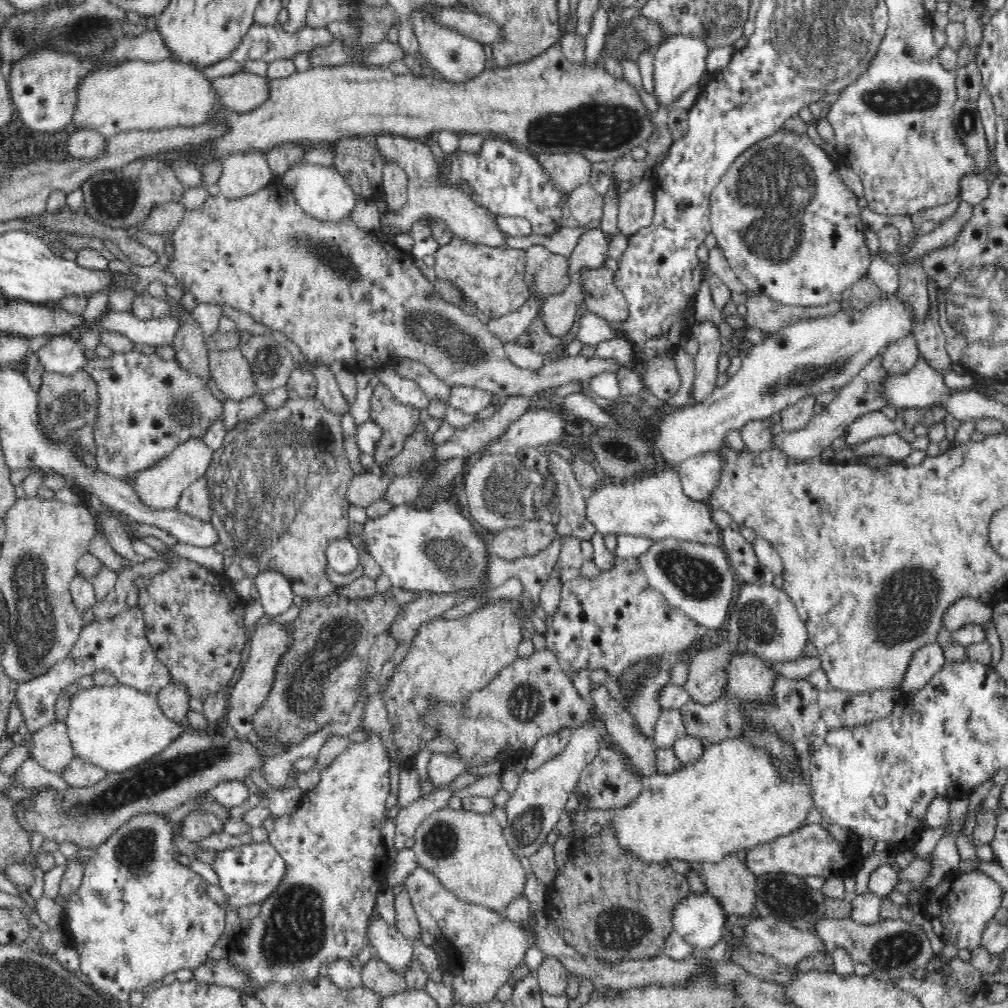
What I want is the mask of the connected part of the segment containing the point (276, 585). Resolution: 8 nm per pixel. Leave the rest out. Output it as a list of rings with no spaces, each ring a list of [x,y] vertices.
[[[263,569],[256,575],[254,584],[257,598],[265,613],[276,616],[292,606],[295,597],[291,581],[274,569]]]

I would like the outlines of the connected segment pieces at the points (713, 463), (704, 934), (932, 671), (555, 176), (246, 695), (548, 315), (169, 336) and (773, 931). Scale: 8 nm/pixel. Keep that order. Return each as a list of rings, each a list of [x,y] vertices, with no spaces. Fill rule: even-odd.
[[[716,450],[708,451],[677,466],[684,495],[692,501],[708,503],[720,483],[725,468],[723,456],[719,456]]]
[[[706,893],[686,895],[671,910],[673,930],[696,952],[717,947],[725,936],[728,914]]]
[[[937,642],[918,648],[914,652],[914,656],[908,664],[908,670],[904,674],[904,680],[897,690],[902,690],[905,694],[922,690],[933,676],[940,672],[945,663],[944,649]]]
[[[530,153],[538,159],[554,186],[565,196],[577,186],[590,182],[591,162],[580,153]]]
[[[269,621],[268,624],[256,626],[256,630],[254,630],[254,634],[252,634],[252,638],[248,643],[248,660],[244,664],[240,679],[230,690],[230,698],[228,698],[227,713],[225,715],[228,726],[236,731],[238,738],[247,738],[255,730],[253,728],[253,716],[264,705],[264,701],[267,699],[273,685],[276,665],[289,649],[292,639],[291,632],[286,630],[283,624]]]
[[[572,278],[566,288],[559,293],[548,295],[538,308],[544,330],[552,337],[564,338],[576,320],[576,310],[584,304],[582,283]]]
[[[108,307],[106,314],[102,314],[92,323],[87,323],[86,328],[80,334],[96,327],[100,330],[100,335],[104,331],[114,331],[135,343],[162,347],[172,344],[176,331],[182,325],[183,322],[173,313],[170,316],[162,316],[162,318],[142,320],[134,316],[132,312],[114,311],[112,307]]]
[[[759,917],[750,921],[750,924],[744,928],[742,947],[748,947],[748,951],[754,953],[770,955],[778,963],[790,968],[796,967],[797,963],[804,958],[816,956],[818,952],[826,954],[833,949],[826,946],[816,933],[793,928],[790,924],[774,917]]]

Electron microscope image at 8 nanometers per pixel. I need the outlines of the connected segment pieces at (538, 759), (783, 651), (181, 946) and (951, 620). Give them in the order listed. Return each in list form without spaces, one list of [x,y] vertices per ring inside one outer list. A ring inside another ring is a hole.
[[[564,728],[564,730],[552,734],[550,737],[544,736],[538,740],[530,754],[524,759],[526,773],[530,774],[540,768],[547,760],[558,756],[568,744],[572,734],[573,730]]]
[[[741,584],[738,598],[729,608],[729,636],[739,641],[739,646],[769,662],[798,660],[804,656],[808,642],[806,625],[802,622],[798,609],[783,589],[778,590],[768,584]]]
[[[146,812],[146,814],[132,816],[104,844],[94,848],[95,855],[84,864],[85,871],[78,890],[70,898],[63,898],[59,893],[54,898],[54,901],[60,907],[65,922],[68,923],[70,946],[76,948],[80,954],[80,971],[88,977],[88,982],[90,982],[94,991],[102,993],[103,996],[122,1006],[128,1005],[132,992],[146,992],[153,982],[162,980],[167,974],[176,973],[182,969],[194,970],[208,961],[208,953],[216,946],[216,942],[218,942],[228,924],[224,907],[214,903],[206,893],[207,882],[190,869],[189,862],[185,858],[173,853],[172,850],[176,847],[174,846],[174,836],[176,834],[181,834],[181,825],[170,825],[165,820],[164,814],[156,814],[155,812],[148,814]]]
[[[960,598],[944,610],[942,624],[949,631],[966,625],[984,625],[993,616],[993,606],[980,603],[974,598]]]

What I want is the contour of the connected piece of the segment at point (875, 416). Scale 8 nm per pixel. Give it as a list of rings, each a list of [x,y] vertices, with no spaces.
[[[882,411],[863,414],[852,421],[845,430],[846,445],[854,449],[857,445],[863,444],[870,438],[876,436],[888,436],[898,432],[902,423],[898,419],[891,420]]]

